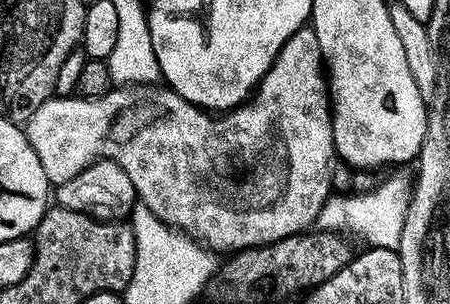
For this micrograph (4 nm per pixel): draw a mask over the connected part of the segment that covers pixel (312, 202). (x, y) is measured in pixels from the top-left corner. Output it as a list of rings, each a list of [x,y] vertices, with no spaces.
[[[313,28],[297,30],[291,38],[280,48],[272,68],[268,68],[266,75],[262,77],[262,83],[258,89],[250,95],[249,99],[237,106],[235,110],[227,110],[222,113],[207,112],[198,106],[193,106],[184,96],[180,96],[162,84],[135,85],[133,88],[110,88],[107,94],[99,98],[78,98],[79,96],[57,97],[51,96],[24,124],[26,139],[32,144],[36,156],[40,156],[40,168],[44,168],[44,176],[55,187],[72,180],[72,176],[79,174],[85,166],[90,166],[100,158],[108,158],[110,161],[120,164],[124,172],[128,172],[128,180],[132,180],[132,188],[137,201],[147,206],[152,213],[164,224],[173,226],[176,230],[190,235],[196,242],[215,251],[228,250],[237,252],[250,247],[267,246],[271,242],[283,241],[285,237],[309,231],[317,223],[320,212],[326,201],[332,197],[331,171],[336,165],[336,151],[334,149],[334,115],[330,104],[330,91],[328,78],[324,73],[322,49],[316,40],[316,32]]]

